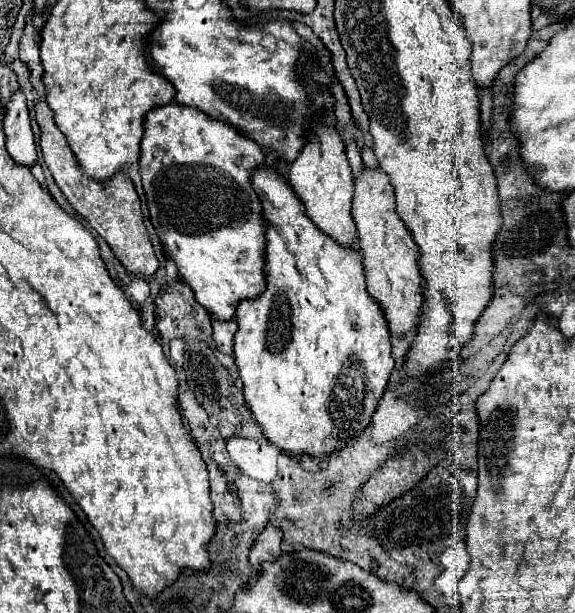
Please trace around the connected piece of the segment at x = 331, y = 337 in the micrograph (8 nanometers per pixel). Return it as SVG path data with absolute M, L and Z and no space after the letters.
M277 157L275 163L265 163L261 167L255 167L251 173L251 185L255 189L255 193L259 195L259 201L263 205L263 221L267 225L265 231L265 281L267 281L267 289L257 295L255 299L243 299L237 305L237 323L239 323L239 331L235 333L235 363L243 381L243 391L245 391L245 403L249 405L251 413L255 415L255 421L263 427L265 437L277 445L279 449L283 449L289 455L313 455L323 459L329 453L339 451L345 441L353 435L359 435L367 423L371 421L371 413L375 411L381 395L387 389L389 383L389 375L393 373L395 367L395 359L393 359L393 345L391 345L391 331L387 329L387 319L383 317L383 309L379 305L379 301L375 301L375 297L367 295L367 279L365 279L365 269L363 269L363 255L361 249L343 249L333 237L327 237L327 233L323 233L313 221L311 217L307 217L305 213L305 205L303 201L299 201L297 193L293 191L291 183L285 177L289 163L283 157Z

